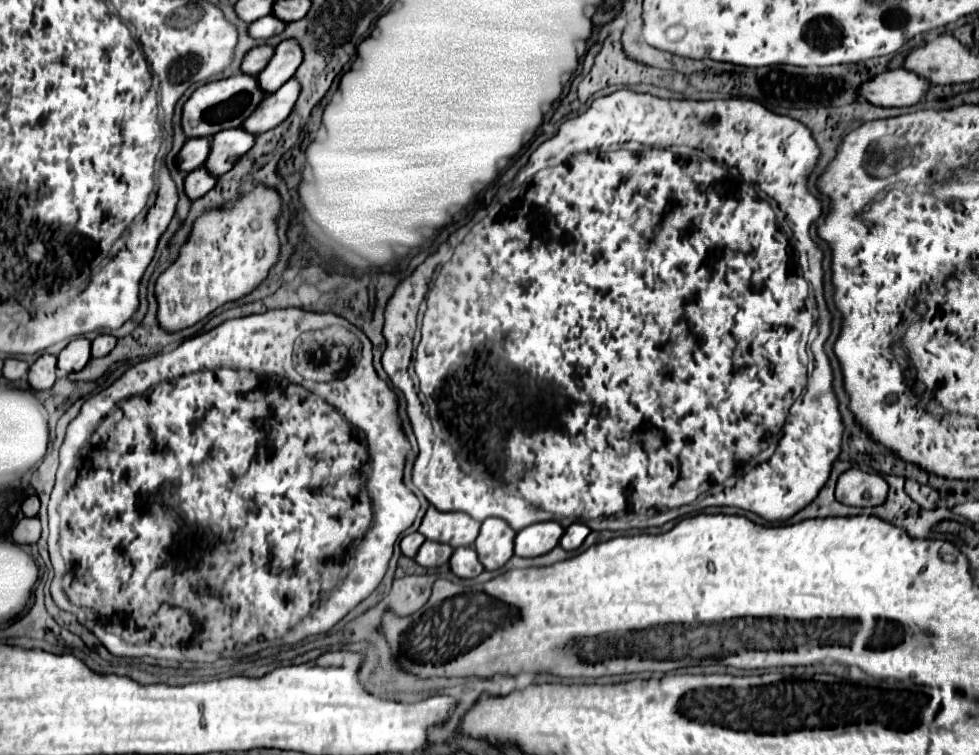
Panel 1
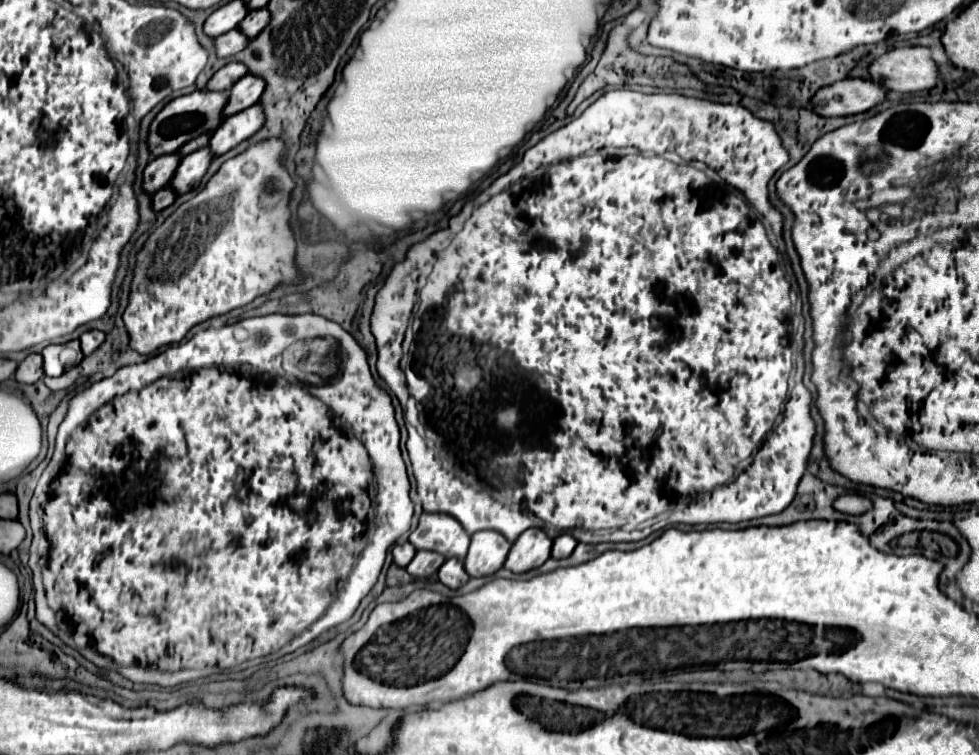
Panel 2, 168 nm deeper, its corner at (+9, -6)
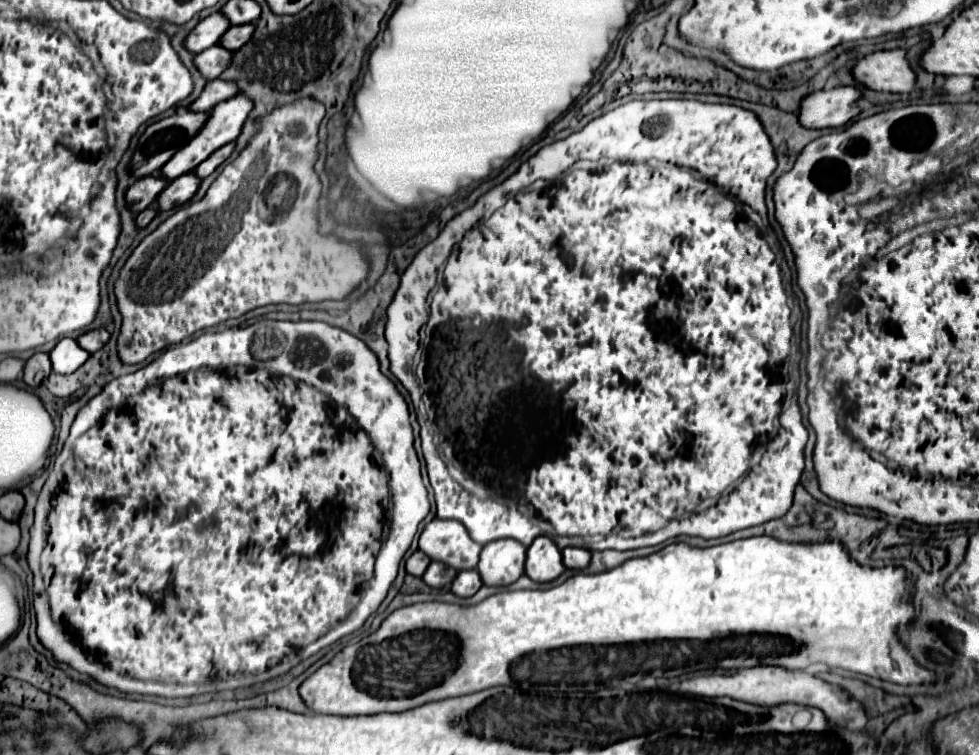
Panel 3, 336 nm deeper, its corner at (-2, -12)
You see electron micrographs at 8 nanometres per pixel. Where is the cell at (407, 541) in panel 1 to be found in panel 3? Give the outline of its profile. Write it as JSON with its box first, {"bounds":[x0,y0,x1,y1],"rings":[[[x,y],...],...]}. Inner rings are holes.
{"bounds":[406,550,432,576],"rings":[[[416,550],[416,552],[408,558],[408,562],[406,562],[406,572],[412,574],[412,576],[422,576],[422,572],[428,568],[430,562],[432,562],[432,560],[430,560],[422,550]]]}

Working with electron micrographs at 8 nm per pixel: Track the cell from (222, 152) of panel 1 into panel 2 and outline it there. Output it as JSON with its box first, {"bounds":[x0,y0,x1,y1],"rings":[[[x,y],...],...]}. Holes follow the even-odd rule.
{"bounds":[171,146,215,194],"rings":[[[203,146],[201,150],[195,150],[193,154],[185,156],[171,180],[173,190],[177,190],[179,194],[195,190],[199,186],[199,180],[207,174],[213,160],[215,156],[209,146]]]}

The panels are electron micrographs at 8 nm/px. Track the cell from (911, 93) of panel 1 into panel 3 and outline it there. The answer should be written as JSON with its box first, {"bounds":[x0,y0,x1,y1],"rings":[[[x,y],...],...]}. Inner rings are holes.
{"bounds":[798,86,860,128],"rings":[[[854,86],[818,90],[810,92],[800,100],[798,120],[804,128],[838,128],[852,120],[860,108],[854,102],[860,98],[860,92]]]}

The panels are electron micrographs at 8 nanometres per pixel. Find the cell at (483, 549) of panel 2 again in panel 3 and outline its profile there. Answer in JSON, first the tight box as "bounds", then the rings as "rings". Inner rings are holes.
{"bounds":[478,540,526,586],"rings":[[[494,540],[482,548],[478,572],[486,586],[510,586],[524,574],[526,548],[518,540]]]}

